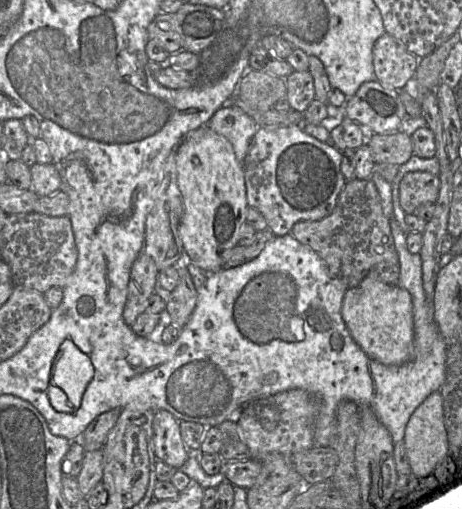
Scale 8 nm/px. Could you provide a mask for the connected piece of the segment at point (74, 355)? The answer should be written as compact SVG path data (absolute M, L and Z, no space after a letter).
M65 339L55 356L52 383L66 394L74 410L80 407L93 375L94 367L90 358L74 342Z

